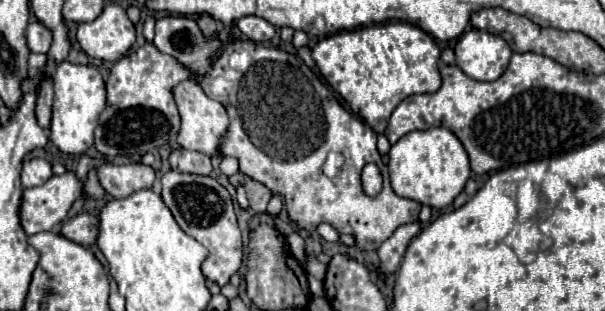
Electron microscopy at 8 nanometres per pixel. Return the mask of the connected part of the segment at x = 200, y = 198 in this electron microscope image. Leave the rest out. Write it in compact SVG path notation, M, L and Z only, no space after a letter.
M168 170L162 176L162 200L170 208L178 226L192 238L196 238L202 246L208 248L210 256L202 264L202 272L208 280L224 286L242 266L242 236L234 212L234 202L228 190L212 176L198 176L188 172Z

